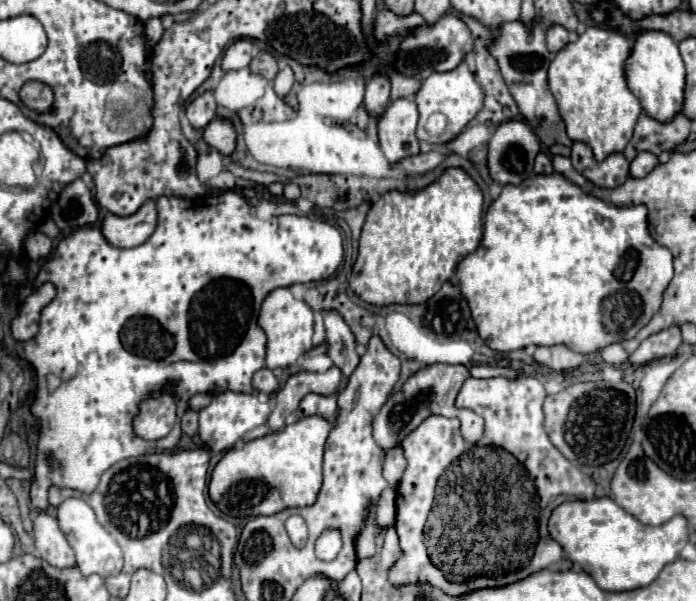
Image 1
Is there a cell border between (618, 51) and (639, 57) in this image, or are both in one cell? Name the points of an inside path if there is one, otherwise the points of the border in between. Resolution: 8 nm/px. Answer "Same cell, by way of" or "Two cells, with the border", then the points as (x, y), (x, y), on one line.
Two cells, with the border (633, 42), (632, 52), (630, 52), (628, 59), (625, 61), (624, 72), (628, 88), (640, 101), (643, 111)

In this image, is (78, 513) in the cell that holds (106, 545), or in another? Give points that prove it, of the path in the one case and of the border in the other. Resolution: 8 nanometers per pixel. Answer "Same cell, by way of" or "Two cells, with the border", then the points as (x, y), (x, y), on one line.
Same cell, by way of (90, 532)

